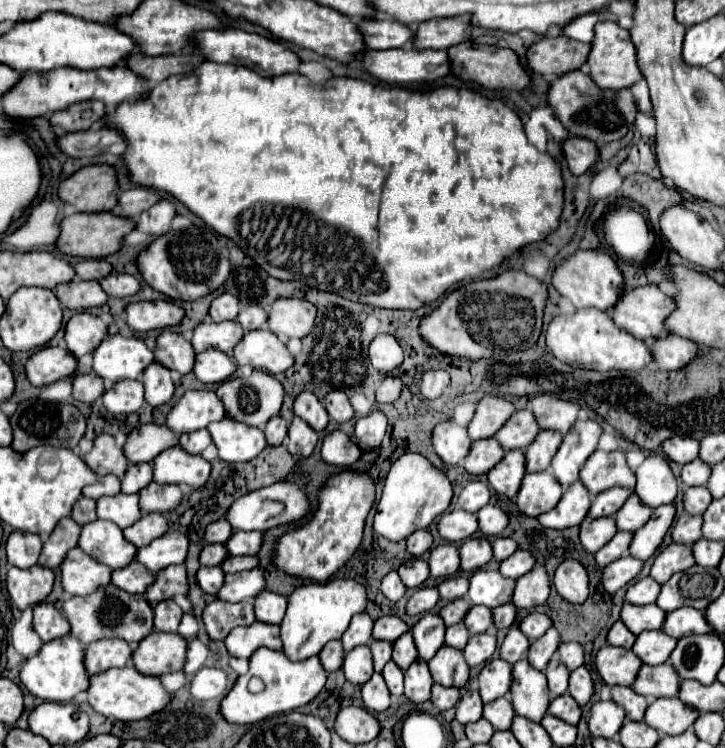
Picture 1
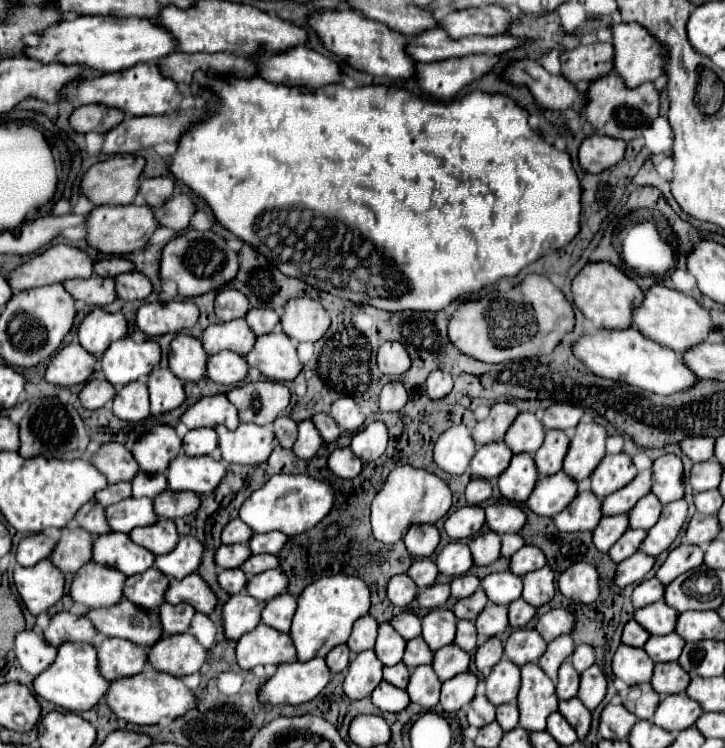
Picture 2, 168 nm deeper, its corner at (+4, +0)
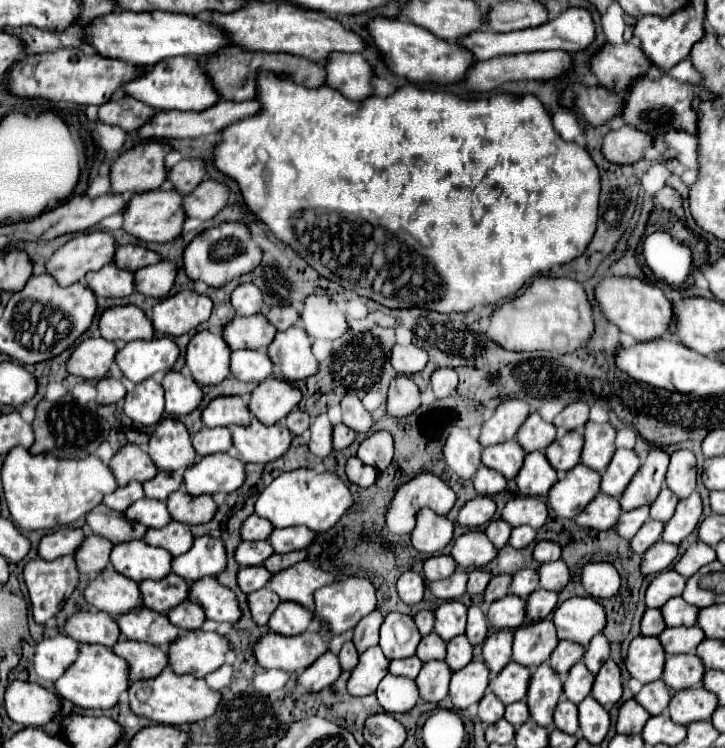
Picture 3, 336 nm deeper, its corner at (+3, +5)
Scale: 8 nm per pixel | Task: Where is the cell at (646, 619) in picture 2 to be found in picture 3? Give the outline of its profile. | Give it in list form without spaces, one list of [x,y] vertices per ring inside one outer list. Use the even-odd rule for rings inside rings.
[[[671,598],[663,608],[663,618],[667,626],[695,626],[697,624],[697,616],[699,616],[699,608],[683,602],[683,598]]]

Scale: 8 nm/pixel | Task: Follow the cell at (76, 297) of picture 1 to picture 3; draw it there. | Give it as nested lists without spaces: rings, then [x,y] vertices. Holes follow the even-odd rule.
[[[107,264],[101,270],[87,274],[85,284],[103,298],[125,298],[135,292],[133,272],[117,268],[115,264]]]

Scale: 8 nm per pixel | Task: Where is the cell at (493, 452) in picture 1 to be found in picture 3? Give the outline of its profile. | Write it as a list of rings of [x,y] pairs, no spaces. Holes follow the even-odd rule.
[[[509,440],[497,446],[489,446],[483,450],[483,464],[501,472],[507,480],[513,480],[523,466],[525,450],[519,446],[517,440]]]

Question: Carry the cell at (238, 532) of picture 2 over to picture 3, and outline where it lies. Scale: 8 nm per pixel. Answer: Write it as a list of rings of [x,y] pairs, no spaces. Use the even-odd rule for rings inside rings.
[[[253,514],[241,526],[241,536],[243,536],[243,540],[267,540],[271,536],[271,530],[273,530],[271,522]]]

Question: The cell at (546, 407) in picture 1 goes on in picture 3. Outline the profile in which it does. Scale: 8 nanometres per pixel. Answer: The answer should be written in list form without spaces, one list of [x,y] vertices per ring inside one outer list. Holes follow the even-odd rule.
[[[575,402],[575,404],[569,404],[555,420],[553,424],[557,426],[559,434],[565,434],[565,432],[571,432],[571,430],[579,430],[587,424],[589,420],[589,406],[585,402]]]

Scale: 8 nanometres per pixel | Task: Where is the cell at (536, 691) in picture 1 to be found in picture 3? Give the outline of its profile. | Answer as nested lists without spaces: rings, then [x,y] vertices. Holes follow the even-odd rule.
[[[543,662],[531,676],[529,692],[527,692],[527,704],[531,718],[545,728],[551,728],[553,724],[553,710],[559,702],[559,696],[563,694],[563,682],[555,670],[547,662]]]

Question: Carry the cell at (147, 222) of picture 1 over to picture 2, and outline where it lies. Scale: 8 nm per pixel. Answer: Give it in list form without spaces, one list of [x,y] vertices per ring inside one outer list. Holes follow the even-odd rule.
[[[174,195],[160,209],[154,209],[160,227],[170,227],[174,231],[184,231],[194,213],[194,205],[186,195]]]

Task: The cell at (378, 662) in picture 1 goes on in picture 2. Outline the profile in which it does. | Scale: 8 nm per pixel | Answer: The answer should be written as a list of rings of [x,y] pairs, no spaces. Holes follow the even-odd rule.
[[[382,623],[378,629],[378,639],[376,639],[376,657],[382,661],[382,665],[396,665],[402,661],[406,641],[388,625]]]

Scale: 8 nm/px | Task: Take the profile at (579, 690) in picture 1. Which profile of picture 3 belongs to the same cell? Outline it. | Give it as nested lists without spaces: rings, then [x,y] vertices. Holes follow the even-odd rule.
[[[607,660],[603,664],[603,668],[599,670],[599,674],[595,678],[595,684],[593,684],[591,696],[603,706],[613,706],[621,700],[623,680],[621,680],[621,670],[613,660]]]

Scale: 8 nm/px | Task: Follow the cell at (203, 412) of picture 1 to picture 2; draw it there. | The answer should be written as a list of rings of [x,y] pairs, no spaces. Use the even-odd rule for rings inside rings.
[[[208,395],[208,397],[198,399],[194,405],[190,405],[180,417],[180,421],[188,429],[214,427],[214,425],[226,425],[228,429],[236,429],[238,411],[226,399],[226,395]]]

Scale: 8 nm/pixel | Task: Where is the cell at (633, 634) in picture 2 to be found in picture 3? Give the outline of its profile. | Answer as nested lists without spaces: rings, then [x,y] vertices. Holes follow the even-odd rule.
[[[659,610],[645,612],[645,616],[641,620],[641,634],[643,636],[659,636],[665,628],[667,628],[667,624],[663,622],[663,616],[659,614]]]

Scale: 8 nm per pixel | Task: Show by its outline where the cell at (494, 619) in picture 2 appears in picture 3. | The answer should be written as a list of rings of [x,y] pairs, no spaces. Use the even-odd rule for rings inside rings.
[[[507,594],[501,600],[495,600],[489,610],[487,610],[487,618],[489,624],[503,630],[515,630],[519,628],[525,618],[527,618],[527,610],[525,610],[525,600],[515,596],[515,594]]]

